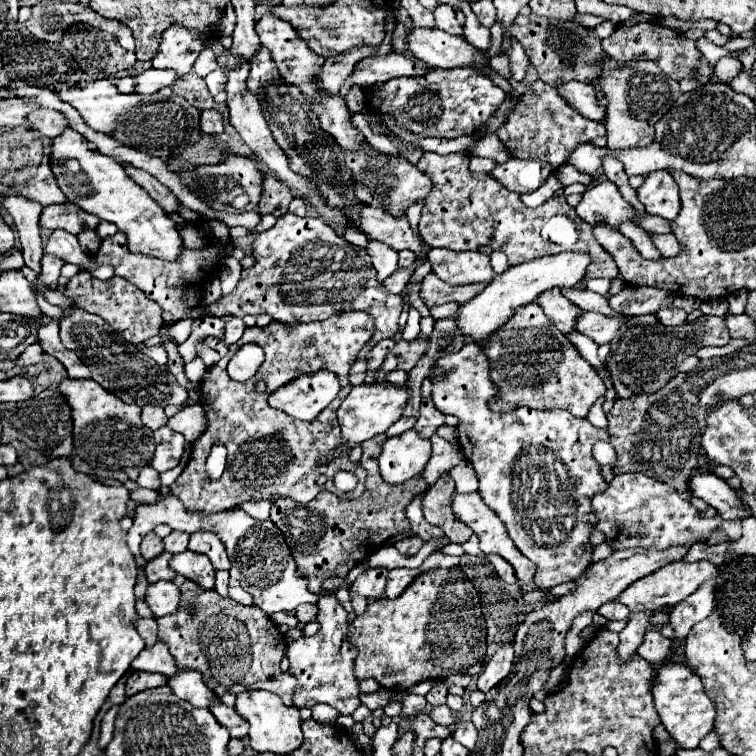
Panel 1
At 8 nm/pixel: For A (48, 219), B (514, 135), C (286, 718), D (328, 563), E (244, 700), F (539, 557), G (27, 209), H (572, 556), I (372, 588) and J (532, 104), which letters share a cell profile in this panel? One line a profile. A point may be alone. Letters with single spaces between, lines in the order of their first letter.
A
B J
C E
D
F H
G
I

